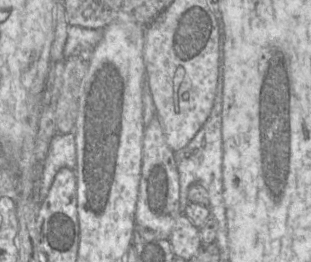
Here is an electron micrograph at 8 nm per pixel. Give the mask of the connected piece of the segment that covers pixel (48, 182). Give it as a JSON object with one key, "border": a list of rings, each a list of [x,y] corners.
{"border":[[[73,133],[57,134],[52,138],[48,154],[40,165],[38,179],[38,200],[43,200],[53,183],[57,172],[63,168],[75,170],[77,165],[75,136]]]}

